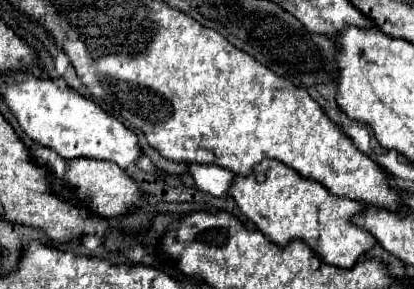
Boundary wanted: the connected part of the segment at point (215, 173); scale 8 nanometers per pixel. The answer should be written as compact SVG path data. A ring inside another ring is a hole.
M195 164L195 166L189 166L189 172L197 188L203 192L209 192L211 196L229 194L229 186L233 184L233 178L235 178L233 172L215 164Z

